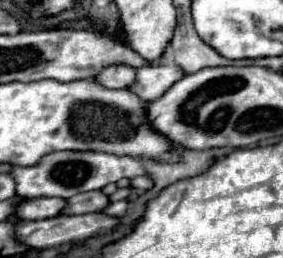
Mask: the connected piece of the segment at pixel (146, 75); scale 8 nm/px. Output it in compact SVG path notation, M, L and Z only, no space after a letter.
M146 66L146 68L136 68L136 80L130 86L130 92L134 92L142 100L156 100L160 98L174 82L182 78L180 68L172 66Z

